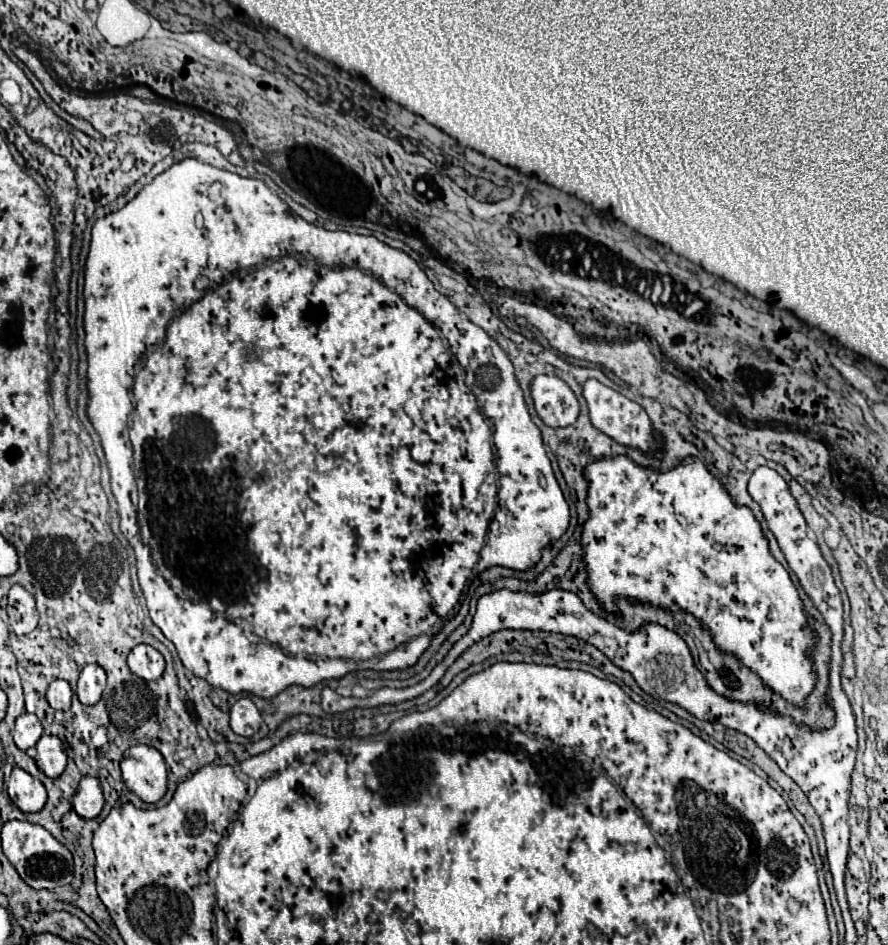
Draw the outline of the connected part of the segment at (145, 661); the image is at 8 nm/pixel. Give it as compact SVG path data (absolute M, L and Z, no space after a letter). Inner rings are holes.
M136 645L128 655L128 667L144 681L160 679L164 673L164 657L150 645Z

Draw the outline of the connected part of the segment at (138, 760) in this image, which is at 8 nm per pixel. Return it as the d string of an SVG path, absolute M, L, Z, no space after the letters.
M134 745L124 753L120 767L126 787L144 803L156 803L164 797L168 771L158 749L148 745Z

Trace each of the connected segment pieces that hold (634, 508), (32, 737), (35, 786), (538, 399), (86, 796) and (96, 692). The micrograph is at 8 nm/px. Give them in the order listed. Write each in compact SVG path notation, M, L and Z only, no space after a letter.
M616 455L616 457L600 457L592 463L588 463L588 467L584 469L584 477L588 481L588 509L590 509L590 517L584 523L584 531L582 531L582 549L584 549L584 563L586 563L586 585L592 591L592 595L596 597L598 605L612 613L618 615L618 605L616 599L624 597L632 603L648 603L660 609L668 609L668 611L686 611L690 615L694 615L710 633L712 633L712 641L714 645L722 651L722 653L730 653L734 655L742 665L746 665L750 671L754 671L762 683L778 693L780 697L784 697L786 701L790 701L792 705L798 707L806 707L806 697L814 691L816 683L818 683L818 675L814 671L814 663L808 657L808 651L812 647L816 647L818 643L818 635L810 629L812 619L810 615L804 611L804 605L798 597L798 591L788 575L788 571L772 557L770 549L768 549L768 539L764 537L758 519L754 517L754 513L746 507L746 505L734 505L734 499L728 495L728 491L724 489L724 485L720 483L720 479L716 479L710 469L704 465L704 461L700 461L698 457L686 457L680 465L672 467L670 471L654 471L650 467L642 467L636 465L630 457L626 455Z
M22 713L18 719L16 719L16 727L14 727L14 743L18 745L18 749L26 751L30 747L36 745L36 741L40 739L42 735L42 725L38 721L36 715L30 715L30 713Z
M14 769L8 779L8 793L16 807L24 813L36 813L46 803L46 789L24 769Z
M536 375L530 395L538 417L548 427L568 427L578 417L578 401L572 389L554 375Z
M82 777L78 791L72 799L74 811L84 819L94 819L104 807L104 797L100 789L100 781L96 777Z
M86 665L80 673L76 695L82 705L94 705L100 701L106 687L106 673L100 665Z

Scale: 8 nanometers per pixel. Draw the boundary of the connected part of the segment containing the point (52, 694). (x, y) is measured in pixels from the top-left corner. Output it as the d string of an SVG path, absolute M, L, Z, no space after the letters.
M54 679L48 686L48 703L52 709L62 709L68 711L71 708L72 689L68 681L64 679Z

